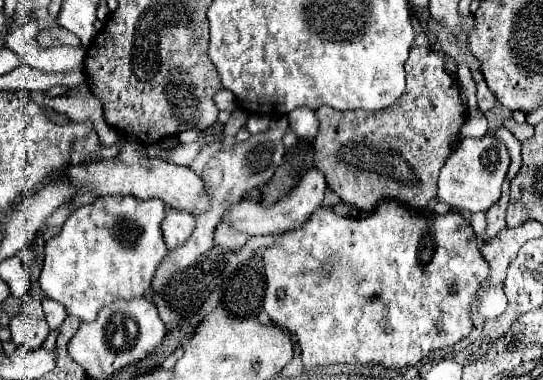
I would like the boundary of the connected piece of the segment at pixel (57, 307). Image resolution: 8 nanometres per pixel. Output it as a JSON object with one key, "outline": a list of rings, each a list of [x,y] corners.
{"outline":[[[49,298],[43,300],[43,312],[45,312],[45,320],[49,324],[49,330],[57,330],[63,324],[63,320],[67,318],[65,308],[61,304],[57,304],[55,300],[49,300]]]}

